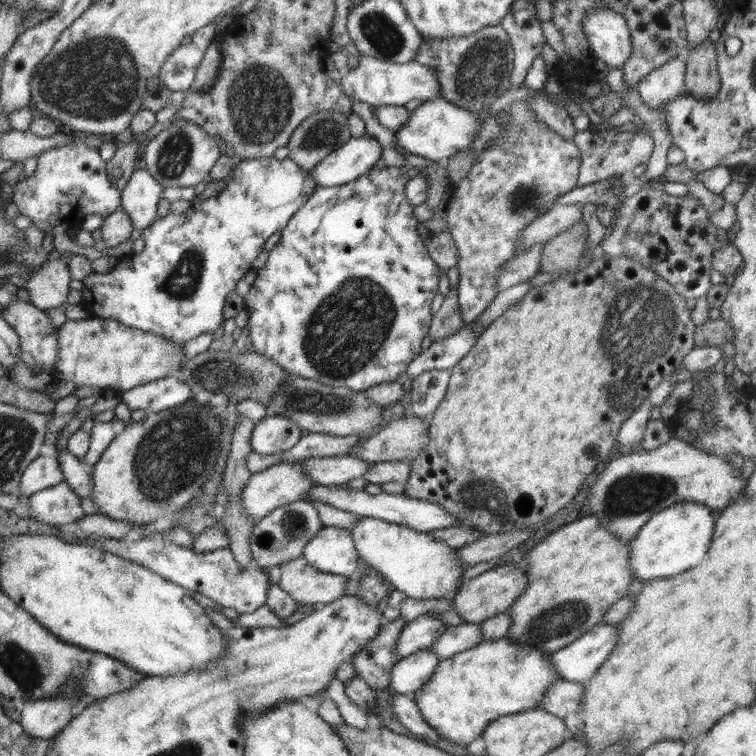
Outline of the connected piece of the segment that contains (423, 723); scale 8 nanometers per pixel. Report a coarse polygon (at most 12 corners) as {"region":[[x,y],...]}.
{"region":[[396,693],[391,707],[399,723],[418,736],[436,736],[417,704]]}

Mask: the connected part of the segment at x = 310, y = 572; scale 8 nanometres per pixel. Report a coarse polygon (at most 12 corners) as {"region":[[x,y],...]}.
{"region":[[299,556],[279,564],[279,586],[319,607],[346,595],[348,576],[320,572]]}

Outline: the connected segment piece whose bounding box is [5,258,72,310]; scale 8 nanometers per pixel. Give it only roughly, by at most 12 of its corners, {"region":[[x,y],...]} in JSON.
{"region":[[48,262],[27,280],[10,275],[5,282],[27,290],[36,308],[67,303],[71,289],[67,262]]}

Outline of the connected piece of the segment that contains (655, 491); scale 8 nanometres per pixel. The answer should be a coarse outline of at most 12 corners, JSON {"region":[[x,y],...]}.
{"region":[[671,436],[606,464],[588,515],[624,544],[678,502],[723,511],[746,481]]}

